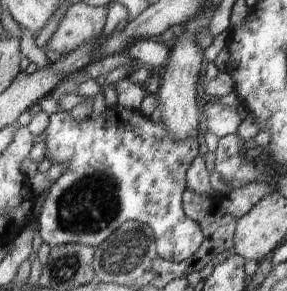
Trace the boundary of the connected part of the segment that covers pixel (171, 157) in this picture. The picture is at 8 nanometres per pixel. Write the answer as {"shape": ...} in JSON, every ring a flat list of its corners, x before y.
{"shape":[[116,104,106,108,98,118,93,119,92,117,88,117,88,119,84,121,76,121,73,119,72,115,70,115,70,112,63,110,53,113,49,116,46,131,44,131,36,141,37,140,42,140,46,143,46,159,49,159,53,164,62,162,68,165,65,173,60,175,55,183,52,183,50,189,46,191,46,199,42,205,41,213,37,217,37,222,39,224,38,229,43,243,47,243,51,248,66,244,86,245,95,248,103,241,106,241,106,239,108,239,108,237,110,237,110,235,125,221,139,221,150,226,150,229,154,233,153,241,155,250,160,257,166,258,169,262,185,262,186,259,190,259,190,257,198,251,203,240,203,233,195,221,186,217,183,197,184,190,186,189,186,173,190,164,194,161,194,157,198,154,198,147,200,147,196,136,190,137,190,139,186,139,186,141,174,141,174,137,170,137,170,133,166,131,166,125,164,125,163,122,154,122,150,118,144,117,144,115,139,112,124,109,124,107]]}

